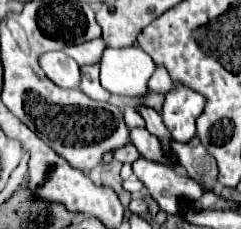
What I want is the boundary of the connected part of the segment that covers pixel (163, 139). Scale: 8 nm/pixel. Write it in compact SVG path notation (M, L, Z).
M137 108L137 110L139 110L139 114L145 118L145 122L147 122L145 128L147 128L153 136L159 138L161 148L163 148L163 154L171 160L171 166L177 168L177 166L179 166L179 160L177 160L175 152L171 150L171 134L169 134L169 130L167 130L165 124L163 124L161 114L157 114L153 108Z

